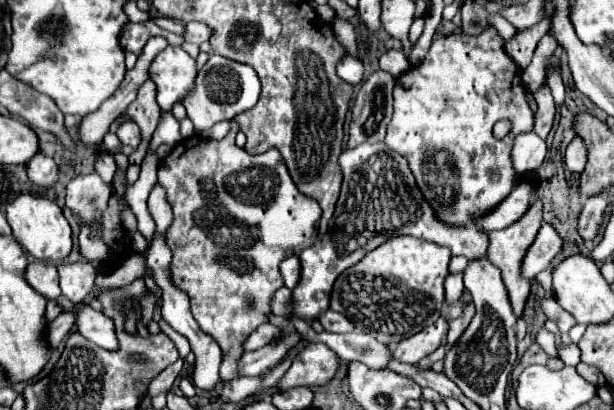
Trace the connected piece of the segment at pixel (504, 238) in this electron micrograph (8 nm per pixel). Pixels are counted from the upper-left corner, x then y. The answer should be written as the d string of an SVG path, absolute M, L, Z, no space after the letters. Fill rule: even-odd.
M535 200L531 204L531 208L525 212L523 218L519 218L515 224L511 224L511 228L505 228L505 230L497 230L497 232L489 232L489 248L487 248L487 258L499 266L501 274L503 274L503 284L509 292L509 300L511 300L511 306L515 310L517 316L521 316L523 312L523 306L525 306L525 300L529 296L529 280L521 278L521 260L527 252L527 248L531 246L531 242L535 240L541 224L543 224L543 218L541 218L541 210L543 210L543 204L539 200Z

